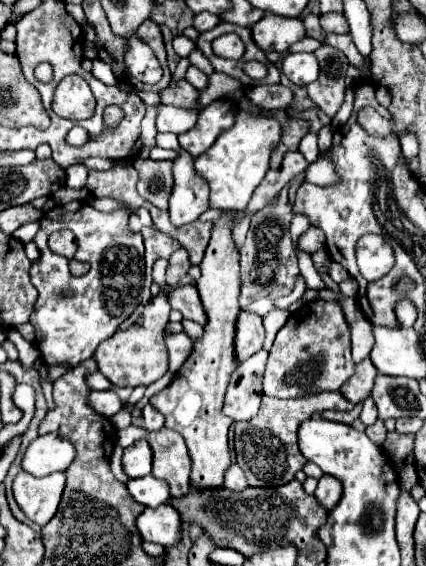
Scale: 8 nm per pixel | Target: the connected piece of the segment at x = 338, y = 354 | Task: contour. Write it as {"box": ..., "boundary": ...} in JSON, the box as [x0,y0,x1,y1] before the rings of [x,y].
{"box":[264,301,354,399],"boundary":[[[310,301],[290,315],[288,323],[274,339],[264,373],[264,395],[294,399],[310,391],[338,391],[352,375],[354,361],[350,355],[350,329],[342,309],[332,301]]]}

